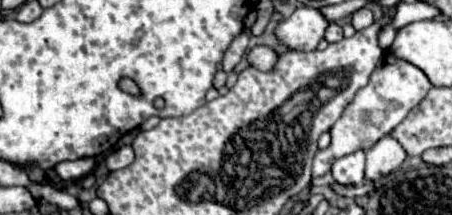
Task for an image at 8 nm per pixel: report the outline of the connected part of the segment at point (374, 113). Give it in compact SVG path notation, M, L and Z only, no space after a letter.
M387 54L385 58L393 58L393 62L385 62L375 68L369 78L369 84L363 86L355 98L347 104L341 118L331 126L331 144L325 150L319 150L313 160L313 176L323 176L331 170L333 162L341 156L353 154L355 150L369 150L383 136L391 134L391 130L403 122L403 118L427 96L431 90L429 78L413 64Z

